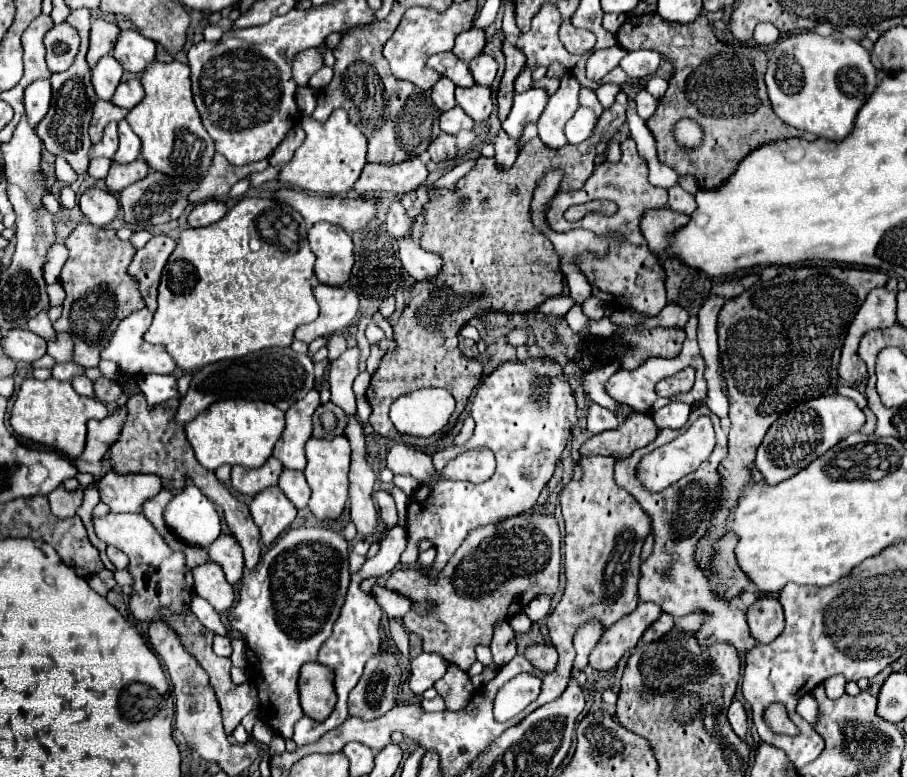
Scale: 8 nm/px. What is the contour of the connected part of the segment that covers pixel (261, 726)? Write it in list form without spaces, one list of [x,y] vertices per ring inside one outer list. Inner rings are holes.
[[[259,720],[253,727],[252,735],[256,741],[265,743],[270,747],[272,736],[269,735],[269,726],[264,724],[261,720]]]

